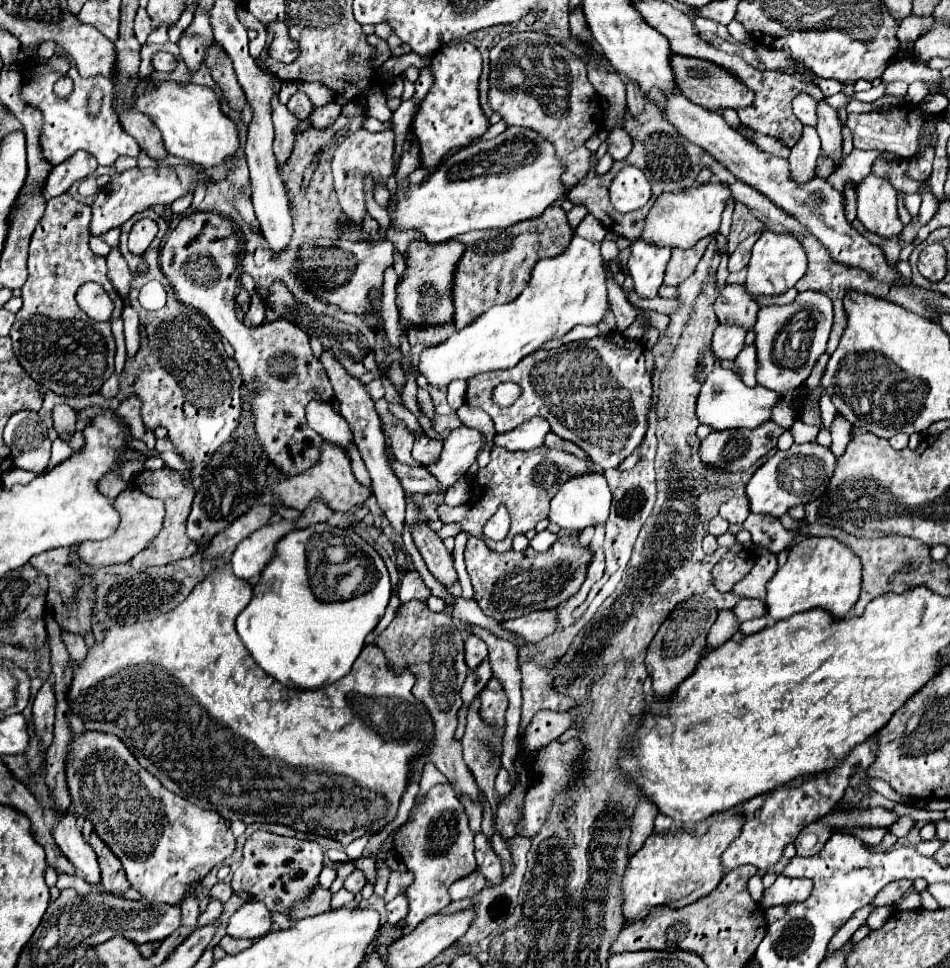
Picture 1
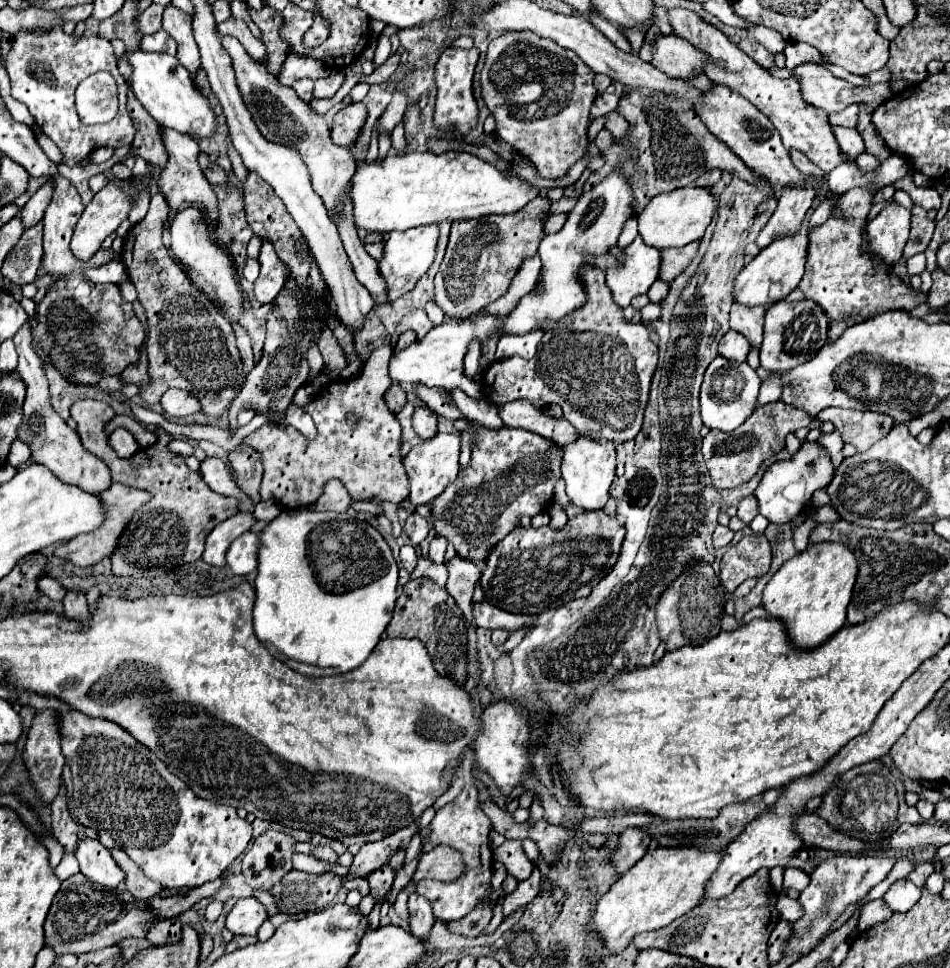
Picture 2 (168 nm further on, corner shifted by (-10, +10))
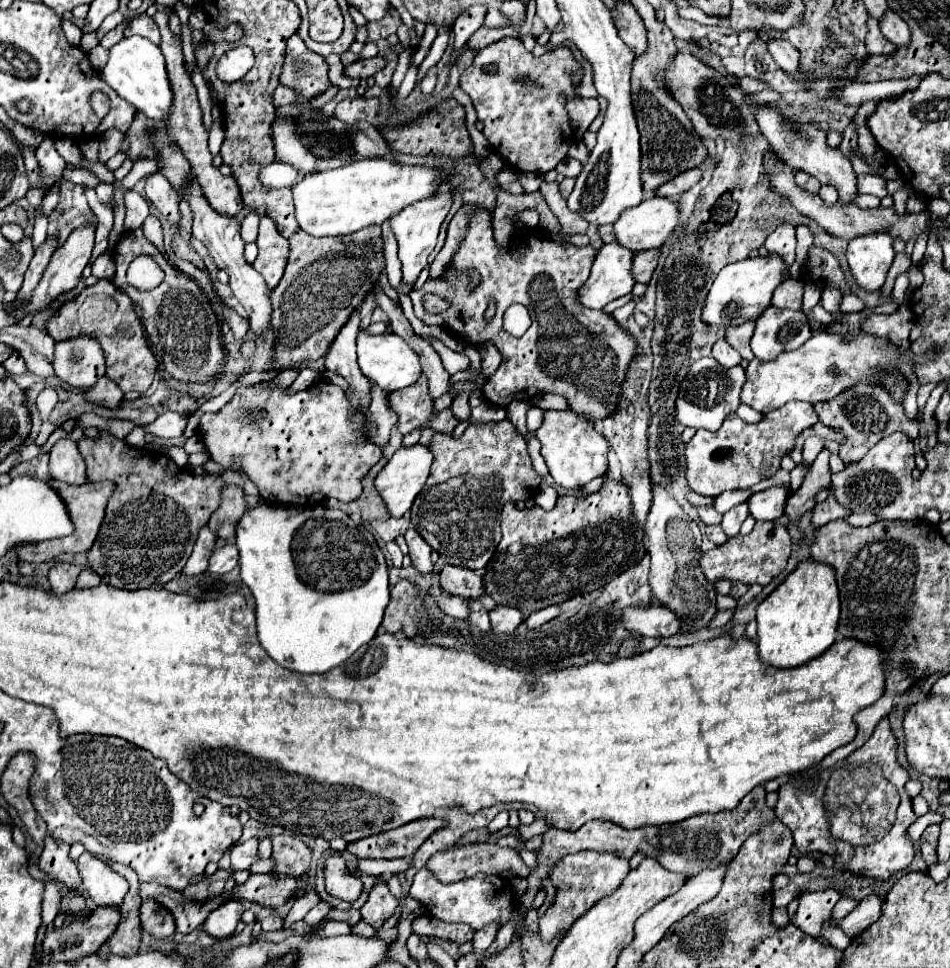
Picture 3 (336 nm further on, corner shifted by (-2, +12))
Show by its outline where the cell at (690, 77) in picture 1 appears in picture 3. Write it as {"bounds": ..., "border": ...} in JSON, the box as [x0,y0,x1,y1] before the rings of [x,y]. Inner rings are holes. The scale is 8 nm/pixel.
{"bounds":[612,1,648,57],"border":[[[618,1],[612,15],[614,15],[614,23],[616,23],[616,29],[618,29],[618,35],[622,37],[622,41],[634,51],[636,57],[642,55],[648,49],[648,37],[646,37],[648,31],[644,27],[644,21],[638,15],[638,11],[630,3]]]}

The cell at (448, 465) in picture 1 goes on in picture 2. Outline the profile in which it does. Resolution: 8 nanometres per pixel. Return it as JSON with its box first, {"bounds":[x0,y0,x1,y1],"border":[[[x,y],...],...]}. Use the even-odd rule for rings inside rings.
{"bounds":[404,433,460,507],"border":[[[438,433],[436,437],[422,441],[420,445],[412,447],[404,457],[404,469],[408,471],[410,481],[410,495],[414,507],[428,505],[434,497],[438,497],[446,485],[450,485],[458,475],[458,455],[460,455],[460,435],[444,435]]]}

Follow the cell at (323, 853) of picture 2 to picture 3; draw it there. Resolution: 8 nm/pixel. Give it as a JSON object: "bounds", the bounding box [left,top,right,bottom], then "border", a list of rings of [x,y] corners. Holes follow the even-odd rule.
{"bounds":[272,835,312,877],"border":[[[272,835],[272,859],[276,861],[274,873],[300,877],[310,869],[312,849],[292,835]]]}

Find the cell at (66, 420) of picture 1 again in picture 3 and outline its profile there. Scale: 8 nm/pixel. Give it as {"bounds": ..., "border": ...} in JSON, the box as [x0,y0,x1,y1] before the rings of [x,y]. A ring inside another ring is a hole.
{"bounds":[78,433,226,589],"border":[[[100,433],[96,439],[82,437],[82,439],[78,439],[78,449],[80,449],[80,453],[82,453],[84,461],[86,461],[86,467],[88,467],[88,481],[96,483],[96,481],[110,479],[110,481],[114,481],[114,483],[118,485],[116,495],[108,501],[108,511],[106,511],[104,523],[102,523],[102,527],[100,527],[100,533],[98,533],[98,537],[96,537],[96,543],[92,545],[92,551],[88,551],[88,555],[86,555],[90,567],[92,567],[92,571],[98,573],[100,579],[102,579],[106,585],[112,585],[112,587],[118,587],[118,589],[162,587],[164,583],[168,583],[170,579],[174,579],[176,575],[180,575],[182,569],[184,569],[184,565],[186,565],[186,561],[188,561],[188,555],[192,553],[192,547],[194,547],[194,541],[196,541],[196,537],[198,537],[200,527],[204,527],[204,525],[208,523],[212,511],[220,505],[220,491],[222,491],[222,487],[224,487],[226,483],[222,483],[216,475],[210,475],[210,473],[206,473],[206,475],[194,475],[194,473],[190,473],[190,471],[186,471],[186,469],[178,469],[178,465],[176,465],[172,459],[168,459],[168,457],[164,457],[164,455],[160,455],[160,453],[154,453],[154,451],[134,449],[134,447],[126,445],[124,441],[118,441],[118,439],[112,437],[110,433]]]}

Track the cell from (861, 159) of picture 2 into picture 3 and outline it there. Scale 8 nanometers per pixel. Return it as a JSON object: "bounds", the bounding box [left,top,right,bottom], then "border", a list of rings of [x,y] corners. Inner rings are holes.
{"bounds":[857,174,888,199],"border":[[[873,174],[858,175],[857,189],[859,193],[872,194],[880,199],[888,194],[886,181],[882,177]]]}

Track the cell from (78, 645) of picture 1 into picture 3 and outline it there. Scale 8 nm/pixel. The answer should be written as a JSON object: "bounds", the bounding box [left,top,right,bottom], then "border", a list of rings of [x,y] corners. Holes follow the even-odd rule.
{"bounds":[50,563,82,595],"border":[[[56,563],[52,569],[50,569],[50,587],[56,595],[64,595],[68,591],[72,591],[72,587],[76,585],[76,579],[80,575],[82,567],[78,565],[70,565],[70,563]]]}

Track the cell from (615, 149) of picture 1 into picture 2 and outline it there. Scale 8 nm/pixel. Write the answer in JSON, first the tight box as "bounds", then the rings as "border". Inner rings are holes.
{"bounds":[604,113,628,139],"border":[[[608,113],[606,115],[606,123],[604,123],[604,127],[616,137],[616,139],[622,139],[624,135],[626,135],[626,131],[628,131],[628,123],[624,121],[624,117],[620,117],[620,113]]]}

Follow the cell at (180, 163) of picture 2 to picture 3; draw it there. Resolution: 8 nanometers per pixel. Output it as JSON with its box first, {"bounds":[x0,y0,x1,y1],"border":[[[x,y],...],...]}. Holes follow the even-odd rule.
{"bounds":[180,177,270,333],"border":[[[190,177],[188,183],[184,183],[184,187],[180,187],[180,195],[182,195],[182,199],[186,199],[190,203],[190,209],[194,215],[192,235],[208,247],[214,263],[230,275],[230,289],[232,289],[234,297],[240,301],[240,305],[248,311],[250,329],[256,333],[262,333],[268,327],[268,315],[270,315],[268,295],[270,295],[270,291],[264,287],[264,279],[244,261],[244,241],[240,237],[240,223],[236,219],[212,209],[208,199],[204,199],[204,193],[202,193],[196,177]]]}

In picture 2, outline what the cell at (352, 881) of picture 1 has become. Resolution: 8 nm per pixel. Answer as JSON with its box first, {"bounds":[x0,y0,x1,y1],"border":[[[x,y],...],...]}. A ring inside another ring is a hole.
{"bounds":[368,865,394,903],"border":[[[388,865],[368,875],[370,895],[374,897],[376,903],[384,903],[386,901],[386,895],[388,895],[388,891],[392,887],[392,881],[394,881],[394,869],[388,867]]]}

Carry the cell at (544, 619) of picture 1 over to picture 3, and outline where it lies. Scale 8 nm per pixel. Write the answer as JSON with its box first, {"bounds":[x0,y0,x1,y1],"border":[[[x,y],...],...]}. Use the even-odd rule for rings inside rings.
{"bounds":[430,585,470,619],"border":[[[434,585],[434,587],[430,589],[430,593],[432,593],[436,605],[438,605],[446,615],[450,615],[450,617],[454,617],[454,619],[468,619],[468,617],[470,617],[470,601],[468,601],[468,599],[462,599],[462,597],[458,597],[458,595],[448,595],[448,593],[444,593],[438,585]]]}

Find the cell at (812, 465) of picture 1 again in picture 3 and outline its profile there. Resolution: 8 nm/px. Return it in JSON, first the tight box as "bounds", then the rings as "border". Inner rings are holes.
{"bounds":[748,485,790,521],"border":[[[776,485],[766,491],[752,493],[748,499],[750,505],[750,515],[758,521],[776,521],[784,515],[786,501],[790,497],[790,487],[786,485]]]}

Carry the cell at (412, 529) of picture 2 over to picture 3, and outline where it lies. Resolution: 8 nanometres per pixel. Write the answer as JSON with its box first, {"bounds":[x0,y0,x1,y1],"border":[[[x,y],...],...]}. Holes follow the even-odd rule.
{"bounds":[404,529,432,573],"border":[[[408,529],[404,533],[404,539],[408,543],[410,549],[410,557],[412,557],[412,565],[420,571],[420,573],[428,573],[432,571],[432,561],[430,561],[430,553],[432,549],[428,547],[428,543],[424,543],[424,539],[420,539],[420,535],[414,529]]]}

